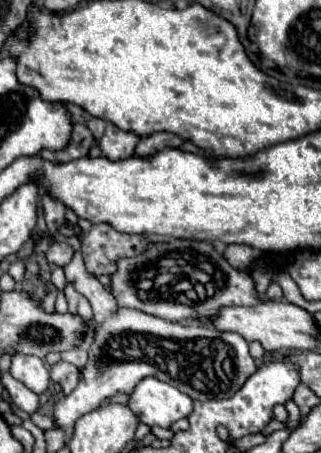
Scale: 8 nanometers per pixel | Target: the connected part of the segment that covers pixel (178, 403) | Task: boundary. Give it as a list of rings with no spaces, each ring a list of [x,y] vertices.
[[[146,377],[135,387],[135,393],[129,395],[129,407],[141,423],[167,429],[173,421],[191,413],[193,401],[173,385]]]

